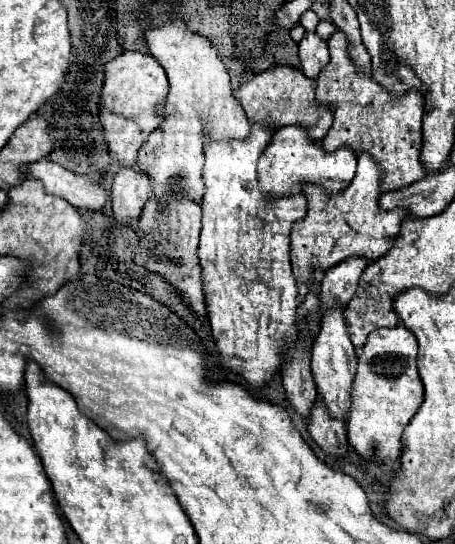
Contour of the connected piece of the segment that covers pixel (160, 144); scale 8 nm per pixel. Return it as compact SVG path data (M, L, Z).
M175 19L169 25L145 31L145 41L147 41L147 47L149 47L151 55L161 63L161 67L165 69L165 73L169 77L169 95L165 99L165 121L163 121L161 129L155 129L149 135L147 143L141 147L139 167L145 169L149 173L149 177L153 179L153 191L157 193L161 203L165 199L165 193L169 191L169 179L175 177L175 175L183 177L181 189L199 203L201 197L203 197L203 185L201 185L203 125L201 125L201 121L207 121L211 139L241 139L241 137L249 135L251 123L249 123L241 103L233 97L233 89L231 89L231 83L229 83L229 73L227 73L225 63L221 61L215 45L207 37L201 37L199 33L193 33L183 19Z

